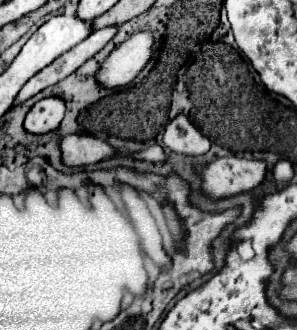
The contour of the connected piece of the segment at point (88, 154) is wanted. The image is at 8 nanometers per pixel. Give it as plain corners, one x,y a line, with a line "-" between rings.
88,134
66,136
60,148
62,148
62,160
68,166
86,166
92,162
106,160
114,154
110,144
102,142
100,138
88,136

